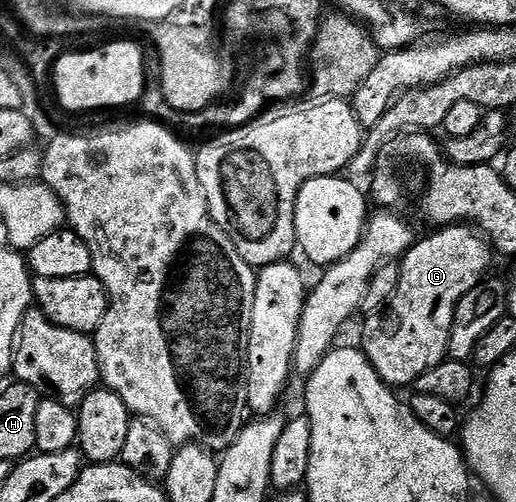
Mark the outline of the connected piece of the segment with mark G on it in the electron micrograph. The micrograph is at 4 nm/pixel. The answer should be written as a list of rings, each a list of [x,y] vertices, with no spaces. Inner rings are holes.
[[[470,224],[439,227],[428,233],[431,233],[428,237],[420,236],[411,250],[401,258],[400,283],[385,308],[364,320],[361,342],[363,354],[369,363],[373,363],[377,375],[381,375],[384,383],[392,387],[414,386],[417,378],[425,375],[429,367],[437,367],[437,363],[448,360],[449,335],[457,305],[465,295],[469,295],[469,291],[473,291],[473,287],[485,280],[493,258],[490,244]]]

